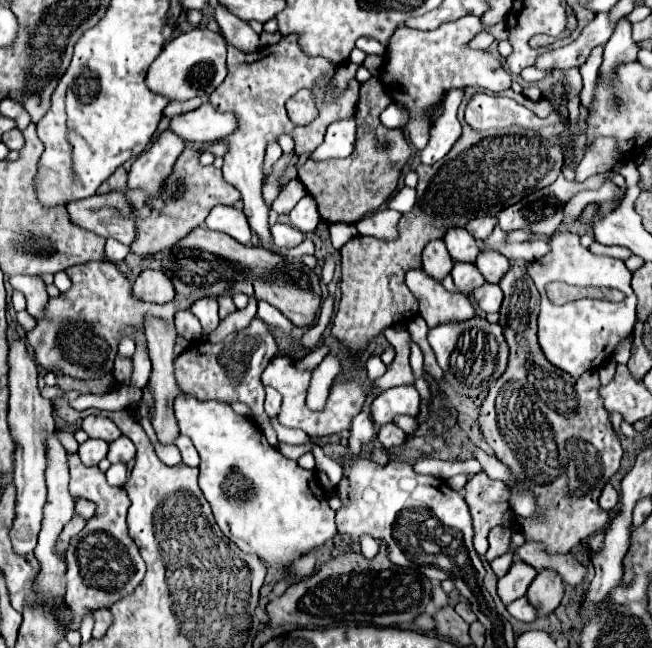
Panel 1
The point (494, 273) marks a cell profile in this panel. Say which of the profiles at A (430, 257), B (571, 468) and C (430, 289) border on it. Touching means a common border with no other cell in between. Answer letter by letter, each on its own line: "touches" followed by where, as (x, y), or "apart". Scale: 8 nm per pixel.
A: apart
B: touches (505, 272)
C: apart

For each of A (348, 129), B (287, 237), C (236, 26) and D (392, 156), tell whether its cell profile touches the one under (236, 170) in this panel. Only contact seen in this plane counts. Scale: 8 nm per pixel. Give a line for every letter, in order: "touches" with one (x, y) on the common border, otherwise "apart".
A: touches (327, 128)
B: touches (282, 247)
C: touches (244, 51)
D: touches (359, 97)

